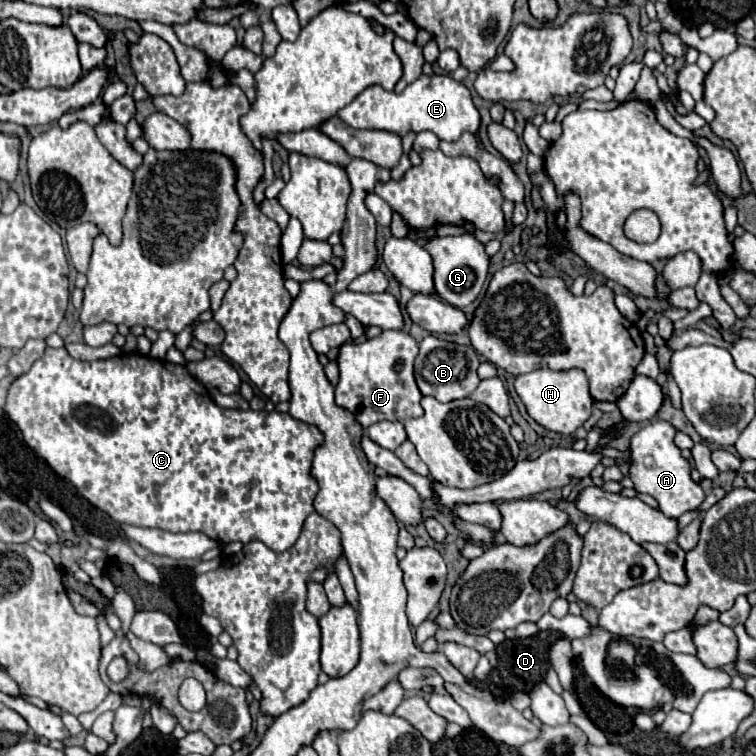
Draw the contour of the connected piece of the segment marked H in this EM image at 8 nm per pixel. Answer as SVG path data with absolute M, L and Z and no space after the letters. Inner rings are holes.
M538 368L534 372L516 376L514 388L518 396L522 398L528 414L542 424L548 430L560 432L560 434L572 434L576 428L580 428L592 414L592 396L588 392L588 378L584 370L570 368L570 370L550 370L550 368Z

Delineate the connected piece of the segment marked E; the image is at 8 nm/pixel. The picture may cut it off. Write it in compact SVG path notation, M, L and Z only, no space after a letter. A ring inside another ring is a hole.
M422 74L418 80L408 84L404 92L396 94L384 90L382 86L368 86L360 92L348 106L338 112L338 118L352 128L370 128L370 130L388 130L398 136L412 132L430 130L440 140L454 142L462 132L476 132L480 126L480 112L472 102L472 92L458 80L448 74Z

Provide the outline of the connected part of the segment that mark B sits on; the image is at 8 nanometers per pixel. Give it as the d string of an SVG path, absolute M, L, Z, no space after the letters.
M430 334L420 342L420 354L416 358L416 384L424 396L434 396L440 402L460 400L470 396L478 386L478 364L480 360L476 358L476 350L472 346L460 346Z

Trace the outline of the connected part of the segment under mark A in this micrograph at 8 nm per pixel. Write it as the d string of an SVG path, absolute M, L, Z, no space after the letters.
M666 420L648 422L642 430L638 430L630 438L628 446L632 458L628 476L634 482L634 488L638 492L650 494L666 516L678 518L688 510L700 508L700 504L704 502L704 490L690 478L690 462L680 454L680 448L674 444L676 432L678 430Z

